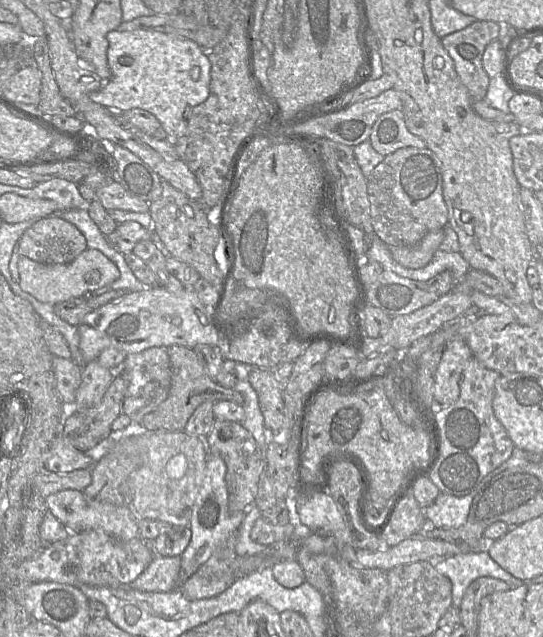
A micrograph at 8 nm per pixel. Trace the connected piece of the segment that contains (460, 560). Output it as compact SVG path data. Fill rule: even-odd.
M488 552L458 554L435 558L434 568L452 583L452 606L459 609L468 586L477 578L493 577L506 582L510 588L521 586L524 581L505 571Z

